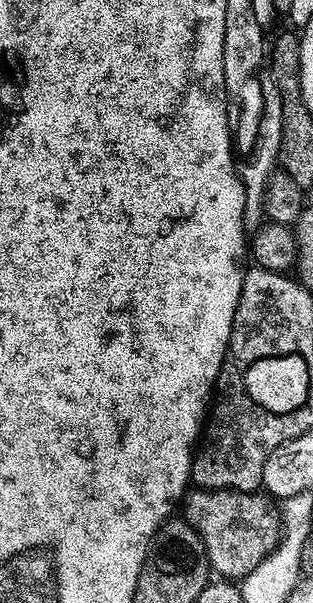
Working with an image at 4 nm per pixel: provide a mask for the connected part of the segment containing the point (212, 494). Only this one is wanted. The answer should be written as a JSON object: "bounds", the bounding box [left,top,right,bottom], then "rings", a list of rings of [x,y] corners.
{"bounds":[186,488,280,580],"rings":[[[195,488],[186,495],[187,523],[201,536],[201,544],[205,544],[207,559],[216,575],[227,580],[241,580],[275,547],[279,538],[280,515],[270,504],[259,492],[246,494],[240,490]]]}

